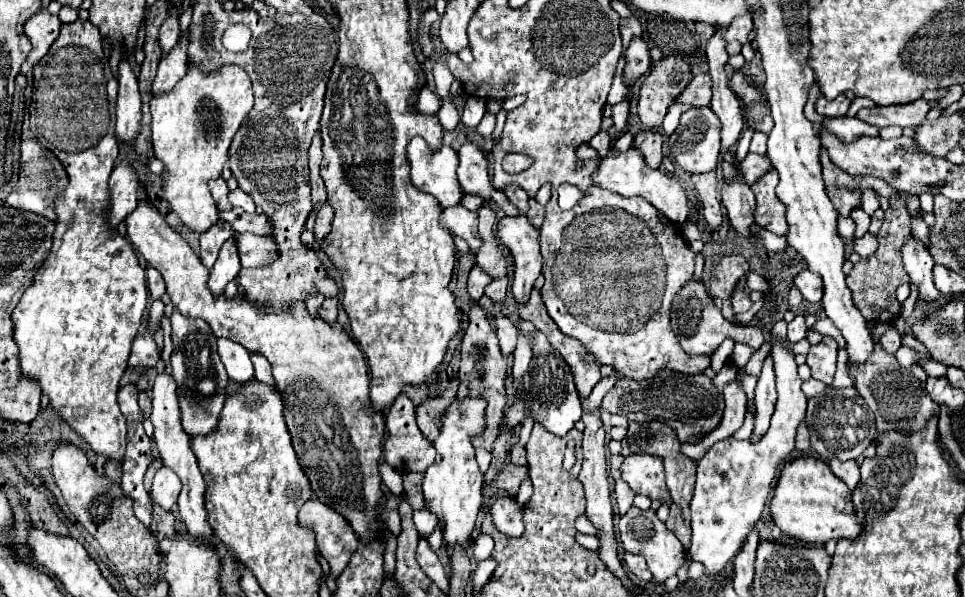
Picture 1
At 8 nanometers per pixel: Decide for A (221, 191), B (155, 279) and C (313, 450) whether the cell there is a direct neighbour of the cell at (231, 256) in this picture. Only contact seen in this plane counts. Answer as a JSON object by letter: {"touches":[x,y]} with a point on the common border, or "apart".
{"A":"apart","B":"apart","C":{"touches":[209,288]}}

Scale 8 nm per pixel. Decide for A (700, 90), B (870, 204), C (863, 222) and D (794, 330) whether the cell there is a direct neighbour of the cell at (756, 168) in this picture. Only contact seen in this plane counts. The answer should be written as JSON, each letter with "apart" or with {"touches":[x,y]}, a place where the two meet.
{"A":"apart","B":"apart","C":"apart","D":"apart"}

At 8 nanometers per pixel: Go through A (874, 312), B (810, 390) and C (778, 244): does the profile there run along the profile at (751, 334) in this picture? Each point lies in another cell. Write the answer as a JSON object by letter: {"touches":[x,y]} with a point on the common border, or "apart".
{"A":"apart","B":"apart","C":"apart"}

